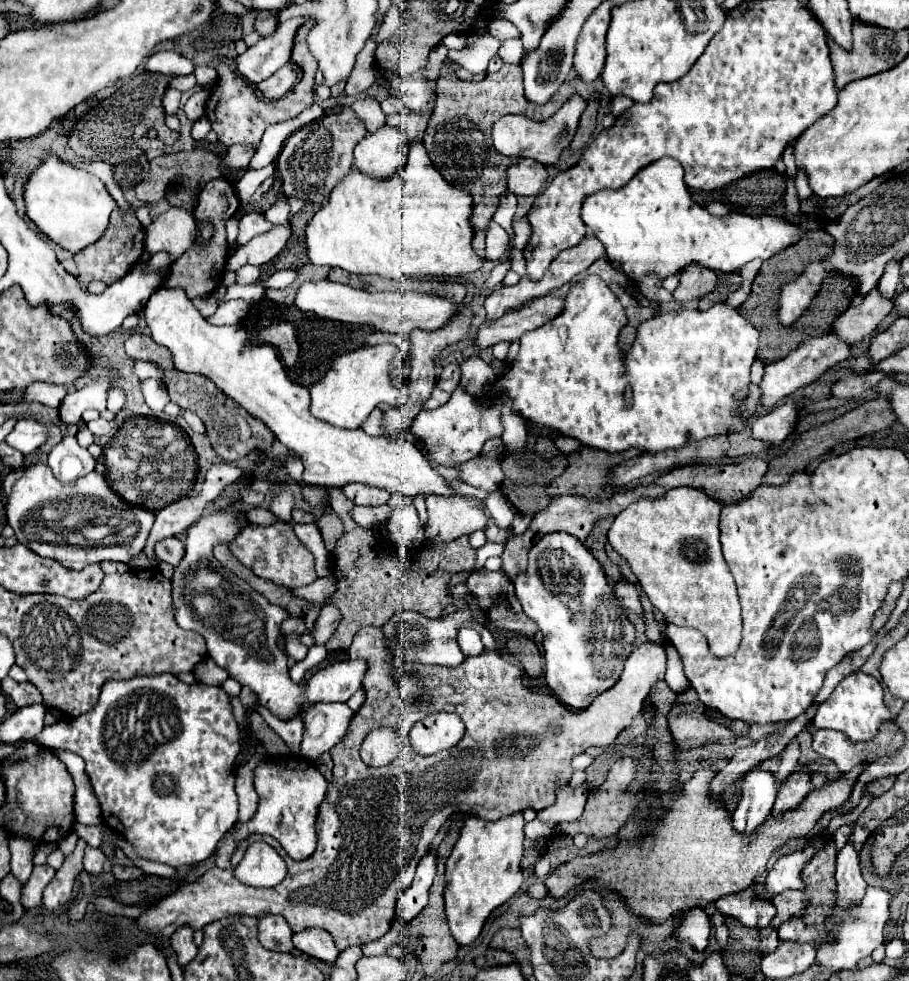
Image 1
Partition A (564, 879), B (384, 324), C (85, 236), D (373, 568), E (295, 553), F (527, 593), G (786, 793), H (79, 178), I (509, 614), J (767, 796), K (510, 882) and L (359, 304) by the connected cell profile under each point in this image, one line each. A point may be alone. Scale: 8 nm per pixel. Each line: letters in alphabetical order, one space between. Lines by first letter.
A
B L
C H
D
E
F
G
I
J
K

